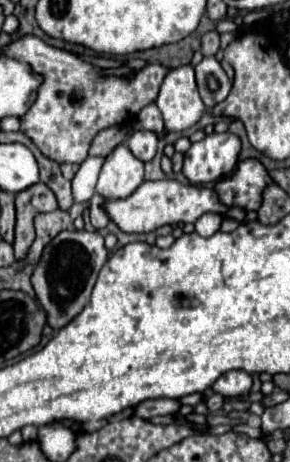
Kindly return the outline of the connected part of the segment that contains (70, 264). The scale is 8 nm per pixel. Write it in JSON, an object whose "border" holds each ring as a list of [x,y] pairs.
{"border":[[[62,231],[44,247],[30,281],[36,299],[46,313],[46,323],[54,331],[60,331],[86,307],[96,277],[102,265],[108,261],[108,255],[104,237],[98,231]]]}

